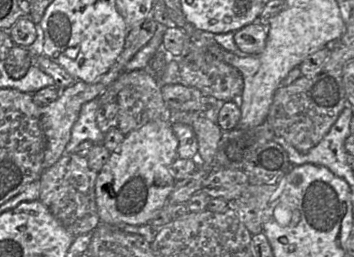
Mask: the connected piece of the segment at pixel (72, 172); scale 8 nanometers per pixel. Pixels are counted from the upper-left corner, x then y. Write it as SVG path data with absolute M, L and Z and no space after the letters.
M64 153L53 166L41 174L39 200L74 237L92 232L100 223L95 198L97 175L89 167L87 158L77 153Z

